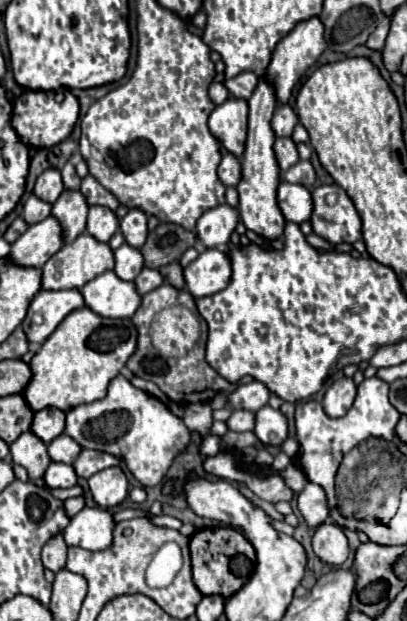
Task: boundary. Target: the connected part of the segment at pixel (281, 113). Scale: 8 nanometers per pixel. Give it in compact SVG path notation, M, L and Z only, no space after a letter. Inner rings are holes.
M286 103L286 105L278 105L278 109L274 111L272 117L272 129L278 137L290 137L294 127L298 123L298 115L294 113L294 109Z

